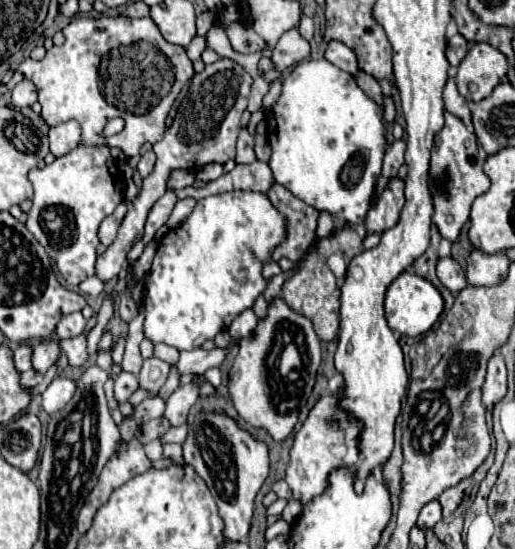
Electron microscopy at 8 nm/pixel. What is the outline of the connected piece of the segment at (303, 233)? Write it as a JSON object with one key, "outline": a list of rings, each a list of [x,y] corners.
{"outline":[[[277,183],[271,185],[267,197],[271,199],[273,207],[285,217],[287,223],[287,237],[281,245],[273,249],[271,261],[279,261],[281,257],[297,261],[303,255],[303,249],[315,239],[319,211],[305,205],[303,201],[279,201],[285,199],[285,189]]]}

